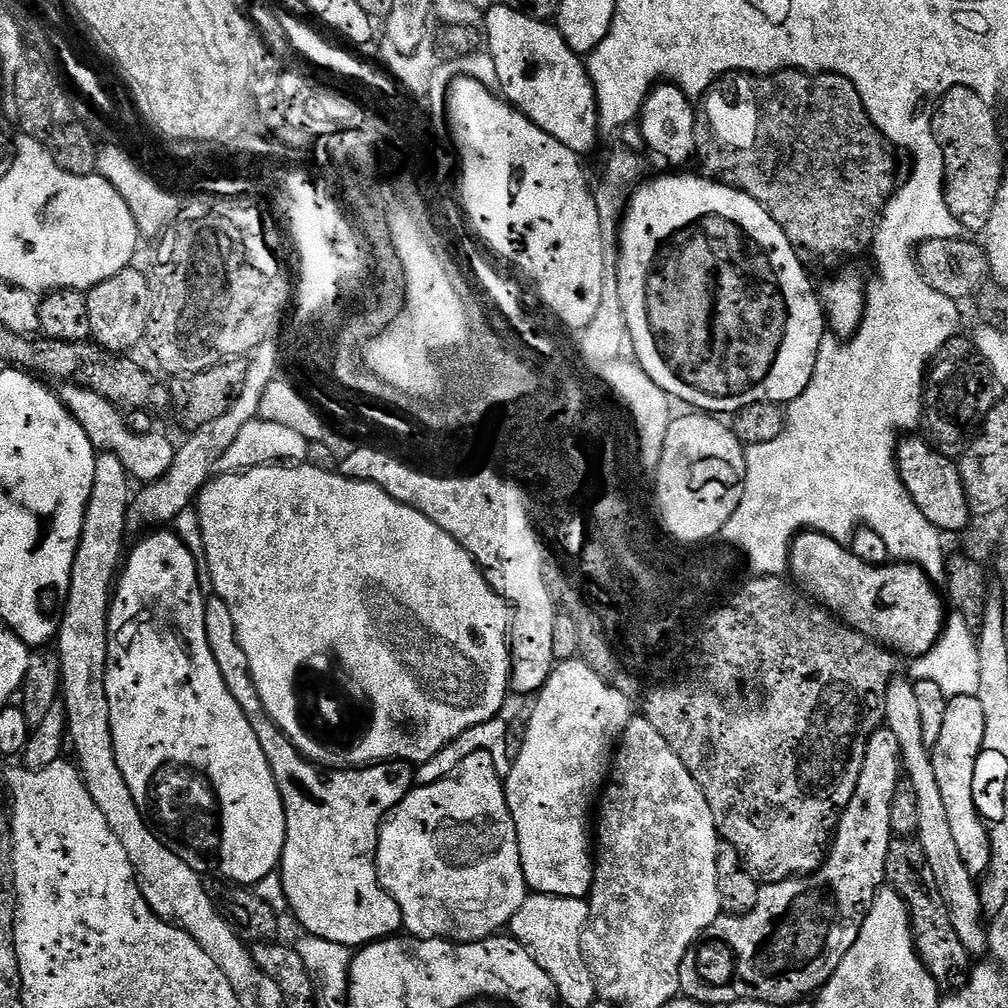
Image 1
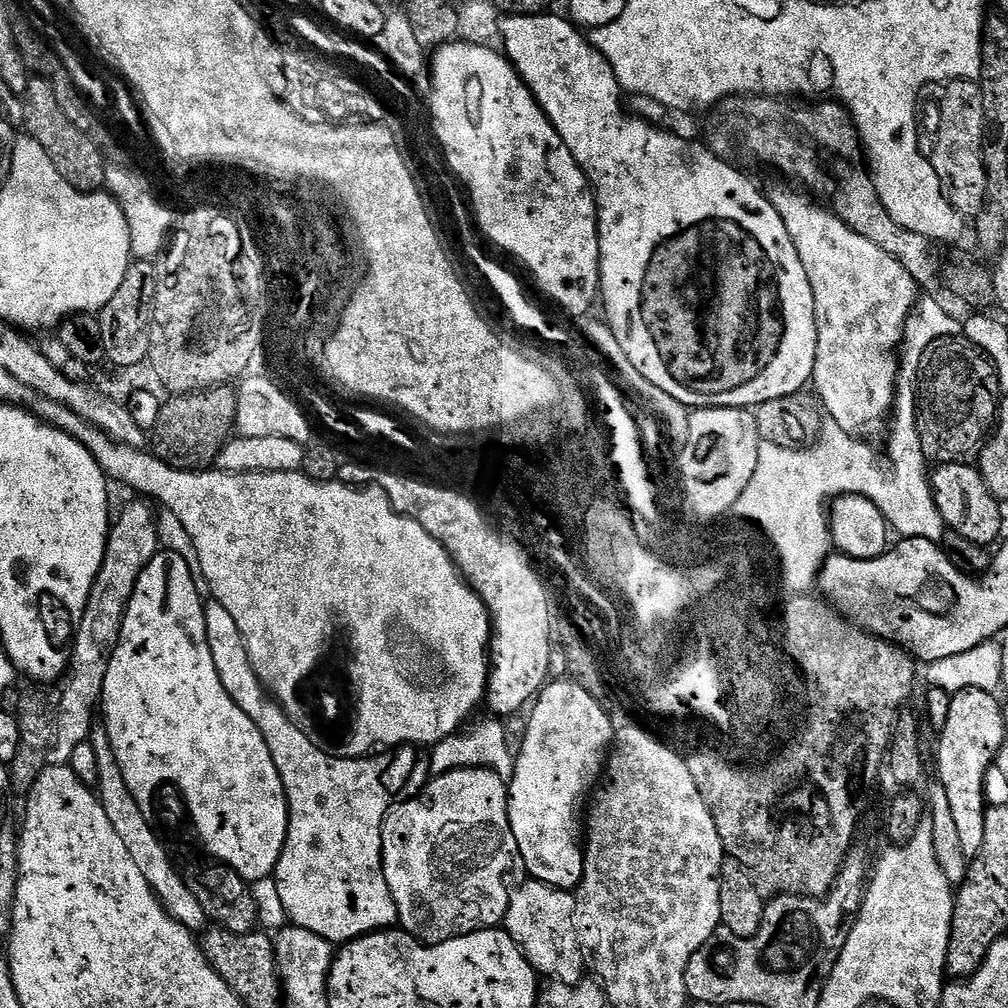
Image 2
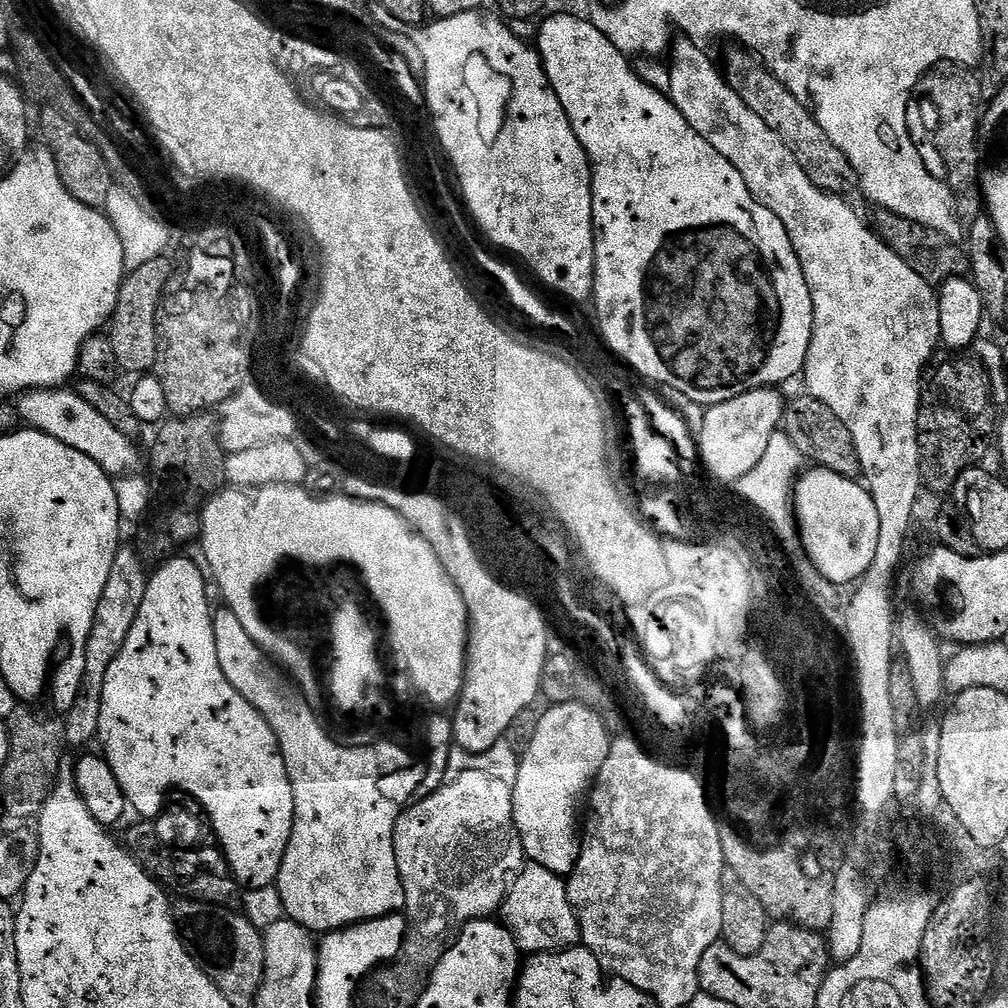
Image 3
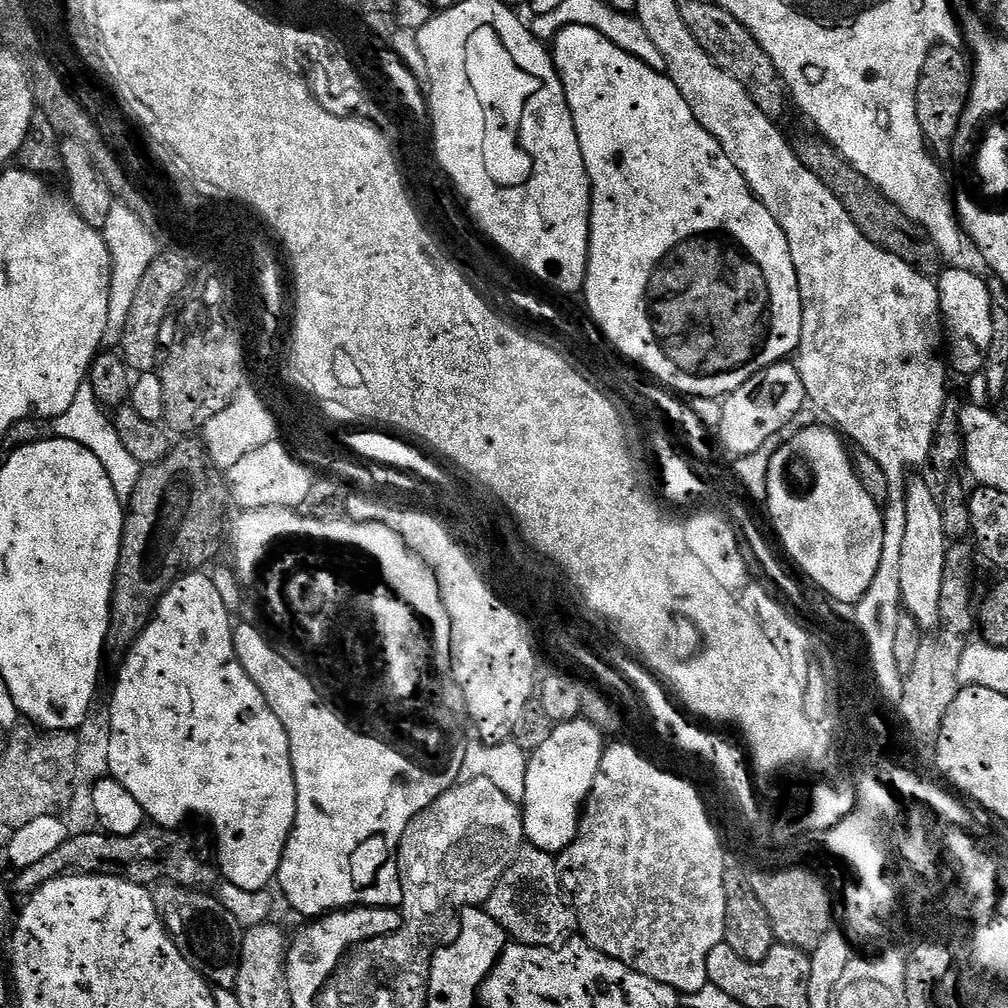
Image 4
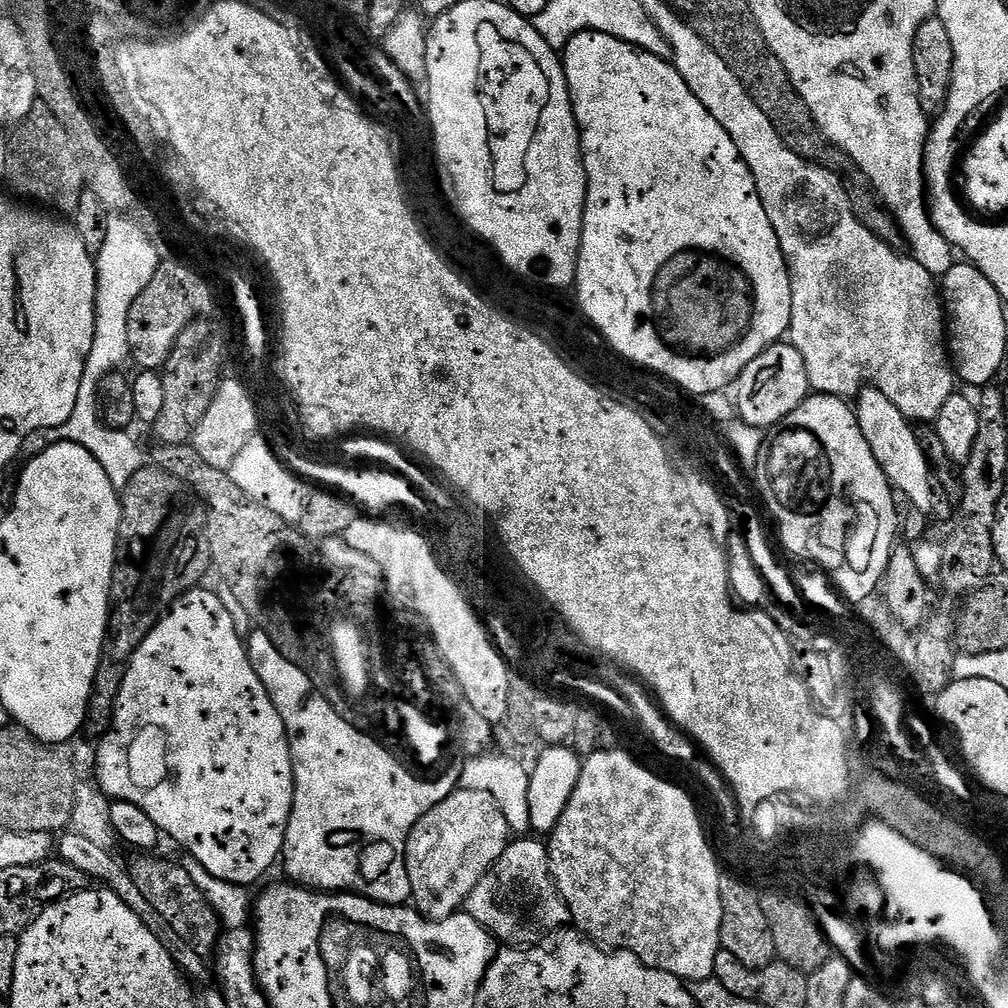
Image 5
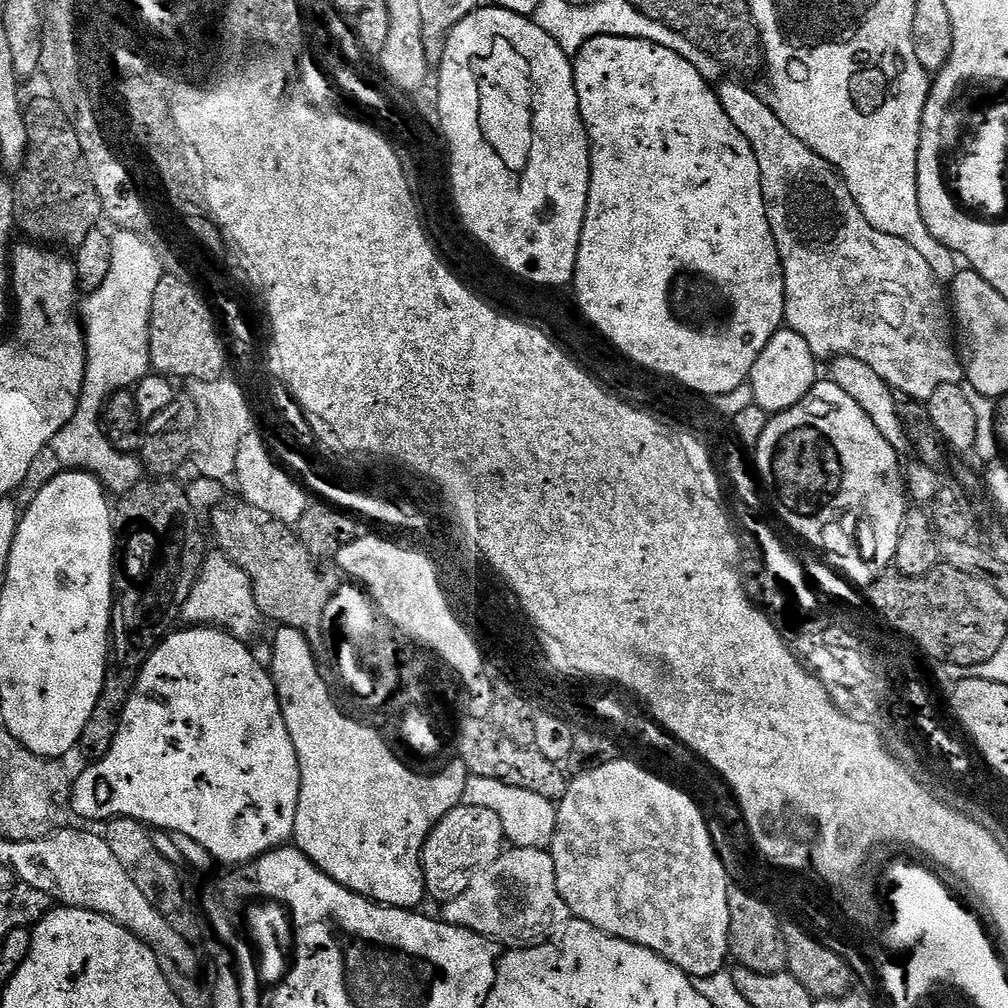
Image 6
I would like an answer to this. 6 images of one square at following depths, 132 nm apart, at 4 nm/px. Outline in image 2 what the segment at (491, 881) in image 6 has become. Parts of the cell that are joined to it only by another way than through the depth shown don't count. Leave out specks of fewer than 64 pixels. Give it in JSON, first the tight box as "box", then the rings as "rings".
{"box":[502,879,586,985],"rings":[[[525,879],[525,884],[520,889],[512,892],[508,909],[504,915],[502,925],[504,931],[514,938],[517,946],[524,951],[524,957],[529,960],[533,968],[541,977],[552,976],[553,981],[561,984],[577,985],[585,979],[586,965],[584,955],[580,949],[580,939],[576,933],[576,898],[571,891],[563,888],[551,888],[541,880]]]}

